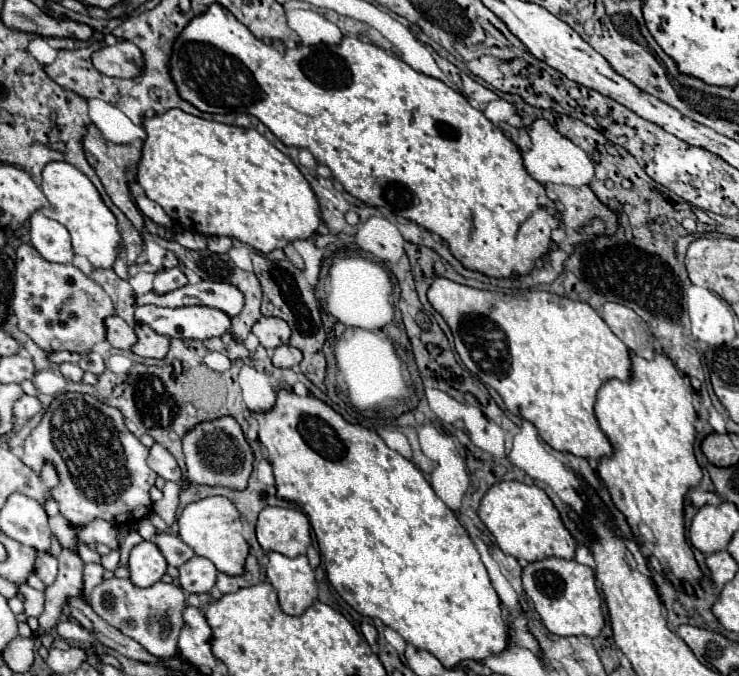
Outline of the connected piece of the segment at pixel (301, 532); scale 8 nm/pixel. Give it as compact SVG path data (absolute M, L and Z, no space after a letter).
M264 507L258 515L256 537L264 551L276 551L288 557L304 555L310 547L310 523L308 517L300 509L284 509L284 507Z

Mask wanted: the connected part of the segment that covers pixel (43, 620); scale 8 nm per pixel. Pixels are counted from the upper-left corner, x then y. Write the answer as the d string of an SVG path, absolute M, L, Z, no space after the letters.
M62 549L62 553L58 555L58 577L54 585L44 589L44 597L46 597L44 613L38 617L40 625L38 631L32 633L32 637L40 637L52 627L56 627L66 601L72 595L80 595L82 571L84 571L84 561L80 559L80 555L74 553L72 549Z

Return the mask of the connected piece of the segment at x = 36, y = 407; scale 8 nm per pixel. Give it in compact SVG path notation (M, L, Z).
M22 395L16 405L14 405L14 415L18 419L30 419L34 417L38 411L42 411L42 405L36 397L30 397L30 395Z

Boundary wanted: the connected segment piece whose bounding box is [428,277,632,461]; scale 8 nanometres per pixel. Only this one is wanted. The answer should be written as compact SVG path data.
M444 277L434 279L428 291L428 301L448 321L454 335L454 347L462 363L478 375L484 385L496 389L512 415L530 421L552 449L596 461L612 455L614 449L594 415L596 393L610 379L630 381L632 361L628 347L608 329L598 311L594 311L588 303L572 301L546 291L502 295L496 291L464 287Z

